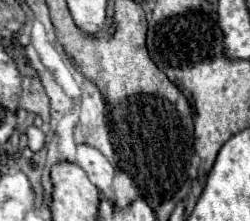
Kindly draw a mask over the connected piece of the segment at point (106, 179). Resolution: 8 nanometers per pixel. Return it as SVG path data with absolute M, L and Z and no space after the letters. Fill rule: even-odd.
M80 145L78 155L76 155L76 165L80 165L86 171L88 179L104 193L104 197L108 197L110 201L114 199L114 191L112 191L114 169L100 151L88 145Z

